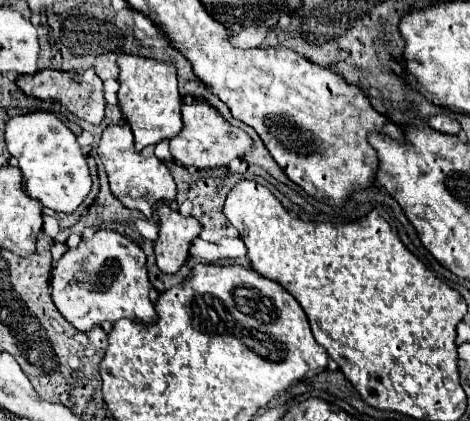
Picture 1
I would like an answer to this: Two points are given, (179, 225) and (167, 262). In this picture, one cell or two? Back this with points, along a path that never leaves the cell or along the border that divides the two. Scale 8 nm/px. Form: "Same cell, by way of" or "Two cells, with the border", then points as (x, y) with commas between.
Same cell, by way of (176, 242)

